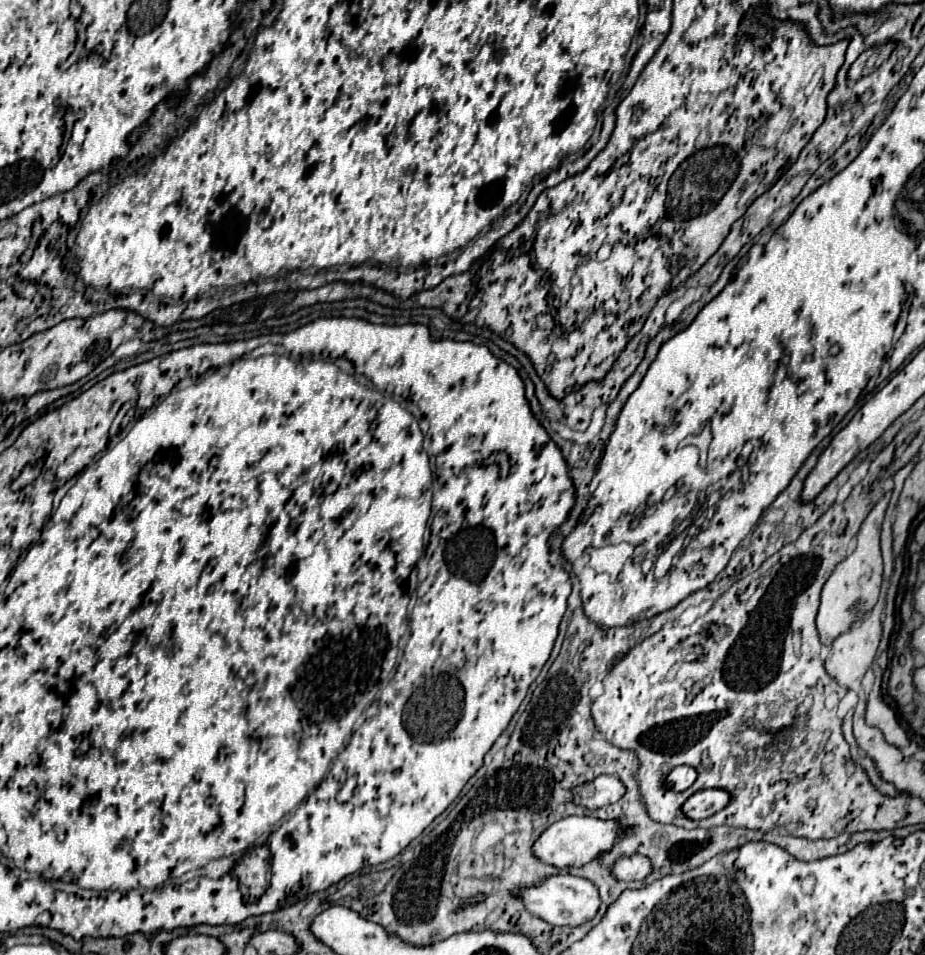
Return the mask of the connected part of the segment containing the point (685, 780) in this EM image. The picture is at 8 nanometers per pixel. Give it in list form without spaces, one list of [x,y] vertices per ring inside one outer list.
[[[676,766],[666,778],[666,786],[672,788],[672,790],[682,792],[682,790],[690,788],[696,782],[696,776],[698,776],[696,768],[692,768],[692,766]]]

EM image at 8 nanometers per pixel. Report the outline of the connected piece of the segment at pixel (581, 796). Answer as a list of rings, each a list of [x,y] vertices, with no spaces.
[[[598,776],[574,790],[574,802],[586,808],[598,808],[618,802],[626,794],[626,786],[616,776]]]

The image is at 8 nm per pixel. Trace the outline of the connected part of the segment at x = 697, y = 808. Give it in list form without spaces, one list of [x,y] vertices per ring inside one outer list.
[[[718,788],[702,790],[702,792],[696,792],[694,796],[690,796],[690,800],[686,800],[682,810],[692,820],[702,820],[702,818],[710,818],[712,814],[726,808],[730,804],[730,800],[732,800],[732,796],[728,790],[718,790]]]

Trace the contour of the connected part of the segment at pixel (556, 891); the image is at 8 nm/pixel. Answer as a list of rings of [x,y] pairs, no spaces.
[[[558,874],[558,876],[550,876],[548,880],[544,880],[540,886],[536,888],[528,888],[522,890],[522,898],[526,908],[540,916],[542,920],[554,924],[554,926],[582,926],[588,920],[592,920],[600,908],[600,892],[598,888],[586,880],[586,878],[578,878],[572,874]]]

